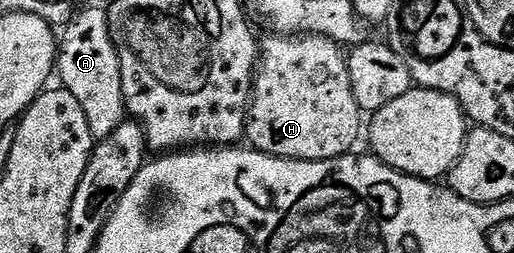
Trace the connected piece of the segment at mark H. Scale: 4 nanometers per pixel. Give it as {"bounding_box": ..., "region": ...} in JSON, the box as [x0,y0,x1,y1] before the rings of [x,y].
{"bounding_box":[246,33,362,161],"region":[[[306,33],[303,35],[268,35],[263,38],[260,51],[260,60],[256,70],[256,79],[252,83],[252,100],[248,102],[248,124],[246,126],[246,141],[253,149],[266,155],[274,155],[282,159],[294,159],[295,161],[321,161],[322,159],[334,159],[343,157],[345,153],[353,152],[357,147],[356,140],[361,140],[362,125],[360,129],[360,117],[362,111],[352,94],[350,87],[350,71],[345,50],[334,44],[329,37],[321,37],[318,33]]]}

